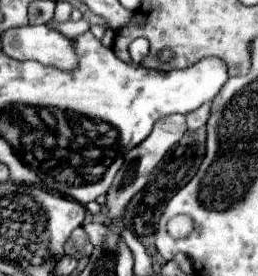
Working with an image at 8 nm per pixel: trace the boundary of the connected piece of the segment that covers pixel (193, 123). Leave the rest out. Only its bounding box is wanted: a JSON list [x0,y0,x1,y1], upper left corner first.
[185,103,211,131]

